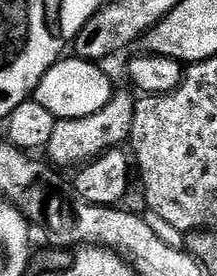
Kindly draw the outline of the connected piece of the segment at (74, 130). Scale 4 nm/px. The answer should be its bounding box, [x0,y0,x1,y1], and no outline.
[46,91,137,169]

